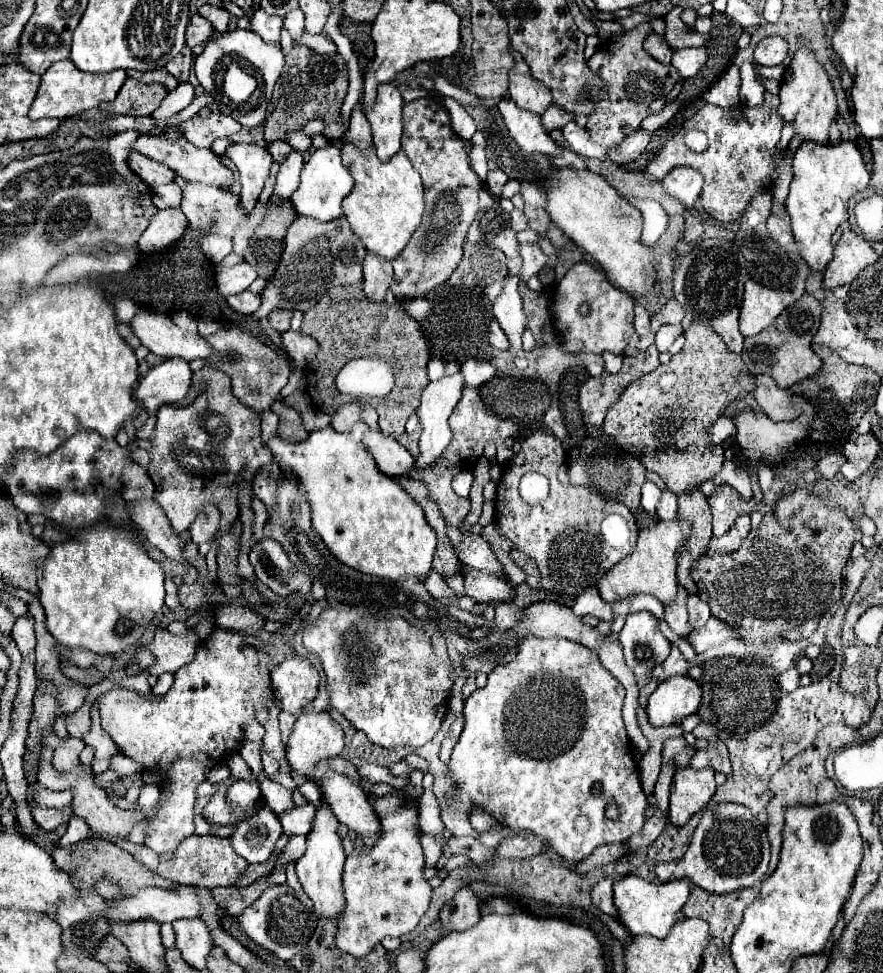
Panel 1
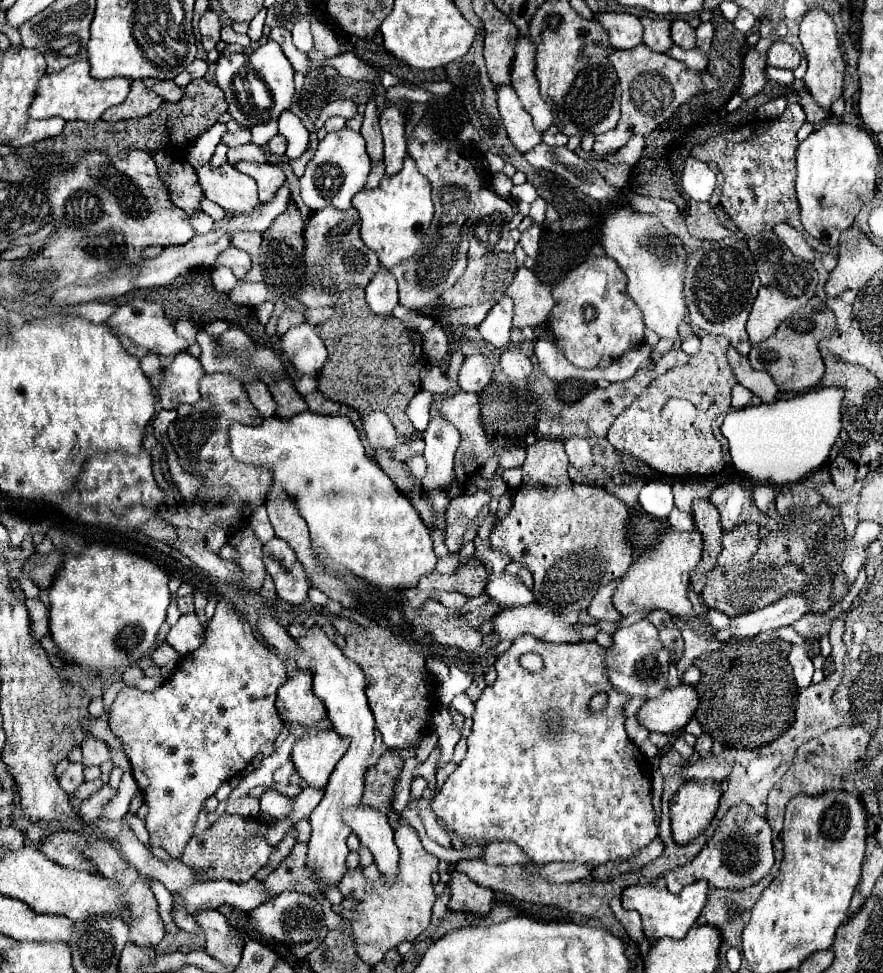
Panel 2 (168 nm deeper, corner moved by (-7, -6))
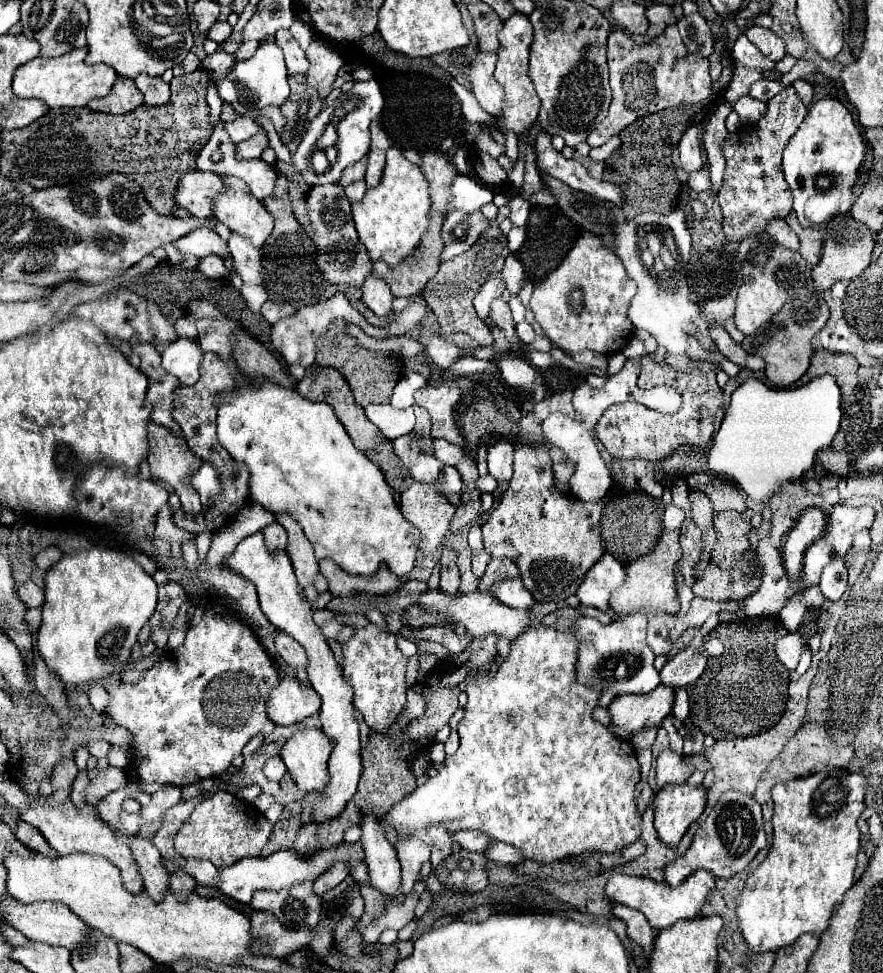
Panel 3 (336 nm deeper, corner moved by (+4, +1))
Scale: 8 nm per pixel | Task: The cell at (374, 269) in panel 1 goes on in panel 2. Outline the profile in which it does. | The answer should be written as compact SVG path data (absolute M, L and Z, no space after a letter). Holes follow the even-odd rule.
M380 268L376 272L376 276L366 286L366 302L368 302L370 310L376 312L376 314L392 314L392 308L398 304L398 284L396 284L396 278L390 270Z

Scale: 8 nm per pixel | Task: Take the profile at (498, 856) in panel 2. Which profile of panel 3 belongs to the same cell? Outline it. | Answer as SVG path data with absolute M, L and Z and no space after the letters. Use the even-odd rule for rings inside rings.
M457 831L457 833L453 833L453 841L457 841L461 845L461 849L485 853L491 839L481 831Z

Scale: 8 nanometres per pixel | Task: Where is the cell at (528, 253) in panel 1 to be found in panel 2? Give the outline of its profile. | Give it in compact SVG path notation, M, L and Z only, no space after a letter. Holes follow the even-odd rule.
M534 224L532 228L528 228L526 232L522 232L520 236L520 246L524 248L524 252L530 256L530 258L538 258L538 252L540 252L540 228Z

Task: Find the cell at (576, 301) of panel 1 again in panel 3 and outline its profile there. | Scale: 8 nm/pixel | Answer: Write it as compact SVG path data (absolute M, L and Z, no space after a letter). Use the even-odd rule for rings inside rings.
M581 233L559 267L533 283L529 307L543 327L545 337L569 355L591 349L613 355L621 351L633 335L633 323L627 317L635 285L629 279L621 259L607 249L593 233Z

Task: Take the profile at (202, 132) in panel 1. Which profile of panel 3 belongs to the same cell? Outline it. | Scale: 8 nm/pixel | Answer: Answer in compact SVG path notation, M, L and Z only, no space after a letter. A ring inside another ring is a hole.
M239 117L239 119L235 119L235 121L231 121L231 123L227 123L225 125L225 129L227 129L227 133L229 133L229 137L231 137L231 141L233 143L237 143L237 141L245 141L245 139L249 139L249 137L253 137L255 133L259 133L263 127L255 121L255 119L251 119L251 117Z

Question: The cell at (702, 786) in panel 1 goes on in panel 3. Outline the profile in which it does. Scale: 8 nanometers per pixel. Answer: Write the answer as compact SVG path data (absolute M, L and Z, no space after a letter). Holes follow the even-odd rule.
M681 783L659 789L653 801L655 829L659 839L669 847L675 847L685 835L687 827L703 813L705 803L707 791L703 787Z

